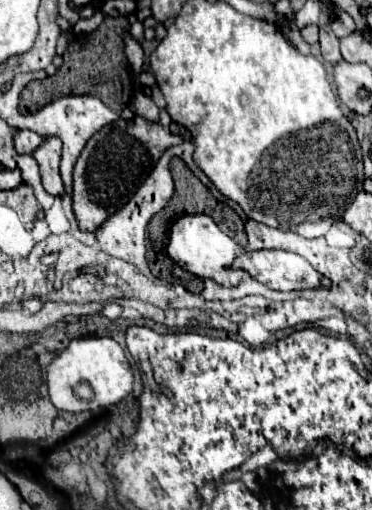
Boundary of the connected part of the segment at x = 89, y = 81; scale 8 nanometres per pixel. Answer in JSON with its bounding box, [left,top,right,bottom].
[19,16,129,114]

